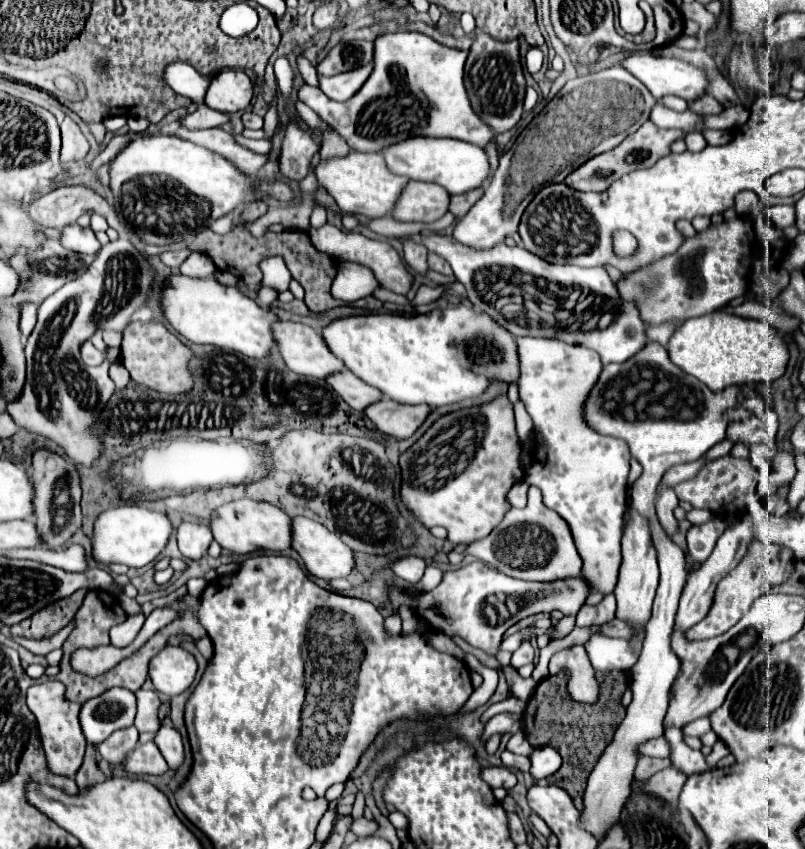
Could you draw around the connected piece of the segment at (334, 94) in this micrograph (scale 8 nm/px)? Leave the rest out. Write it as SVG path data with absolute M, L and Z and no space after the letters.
M366 64L364 68L356 68L352 72L346 72L346 74L338 74L338 76L332 76L332 78L320 78L320 90L336 100L336 102L344 102L348 98L352 98L352 94L356 94L356 90L362 88L362 84L368 80L372 72L372 64Z

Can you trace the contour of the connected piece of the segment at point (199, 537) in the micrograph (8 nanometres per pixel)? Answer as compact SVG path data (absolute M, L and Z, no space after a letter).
M182 522L176 530L176 536L182 556L192 560L202 558L208 552L210 542L214 540L208 524L204 522Z

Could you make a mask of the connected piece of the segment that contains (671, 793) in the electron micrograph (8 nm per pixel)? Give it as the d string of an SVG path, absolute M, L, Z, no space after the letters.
M668 766L668 768L660 770L658 774L654 774L650 780L646 780L646 788L648 788L648 792L674 804L678 800L678 794L680 794L684 782L686 782L686 774L680 772L676 766Z

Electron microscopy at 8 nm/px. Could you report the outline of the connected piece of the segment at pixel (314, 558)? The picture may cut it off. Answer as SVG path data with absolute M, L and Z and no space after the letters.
M296 516L292 518L292 548L302 556L308 572L316 578L322 580L334 580L334 578L346 578L356 564L354 552L342 542L342 538L334 532L330 532L326 526L322 526L320 522L308 520L304 516Z

